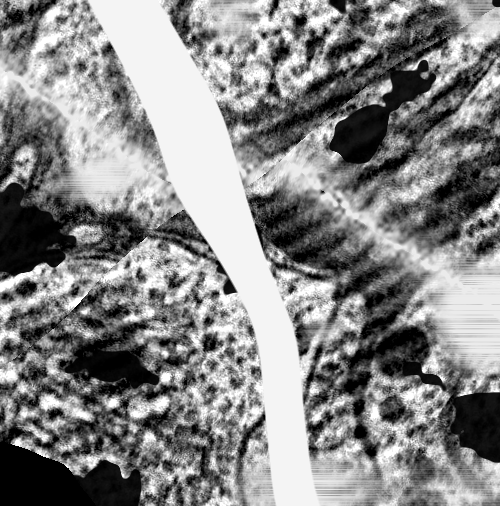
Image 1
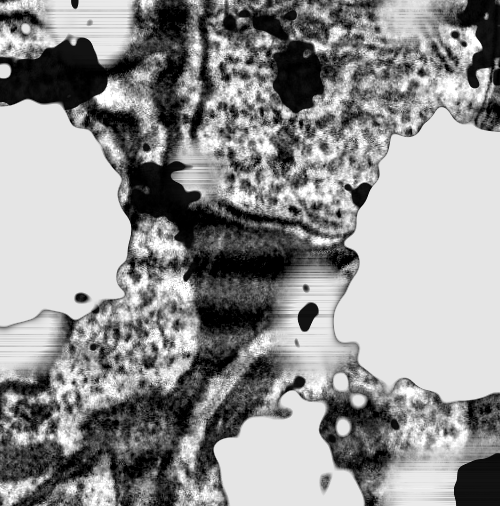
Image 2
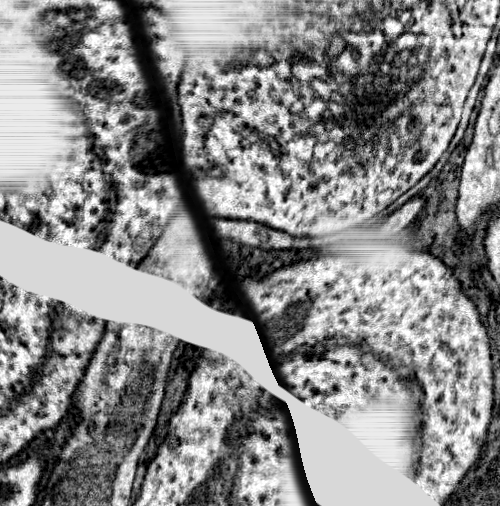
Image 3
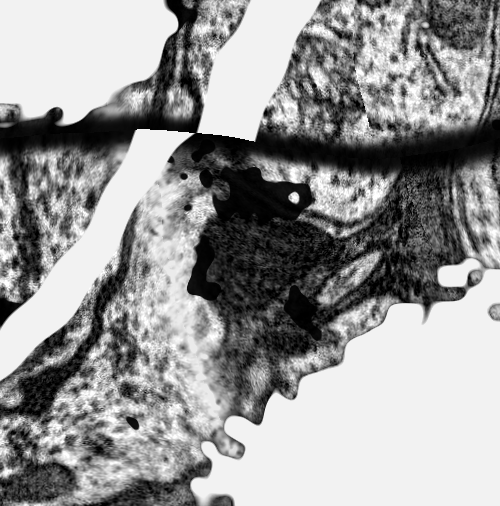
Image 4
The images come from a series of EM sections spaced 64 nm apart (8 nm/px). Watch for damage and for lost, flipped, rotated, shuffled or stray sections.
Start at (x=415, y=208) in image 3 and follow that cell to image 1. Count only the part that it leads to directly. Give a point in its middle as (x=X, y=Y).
(x=83, y=233)

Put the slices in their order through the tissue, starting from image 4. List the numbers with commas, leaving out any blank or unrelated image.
4, 2, 1, 3

